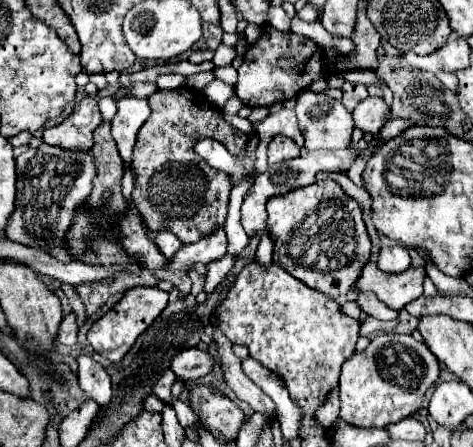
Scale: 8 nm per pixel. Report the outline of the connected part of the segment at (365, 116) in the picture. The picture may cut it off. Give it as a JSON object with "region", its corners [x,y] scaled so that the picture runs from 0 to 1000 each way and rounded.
{"region":[[[778,215],[748,242],[744,255],[748,255],[748,277],[765,295],[795,300],[816,277],[816,264],[825,264],[825,237],[812,228],[812,219]]]}

